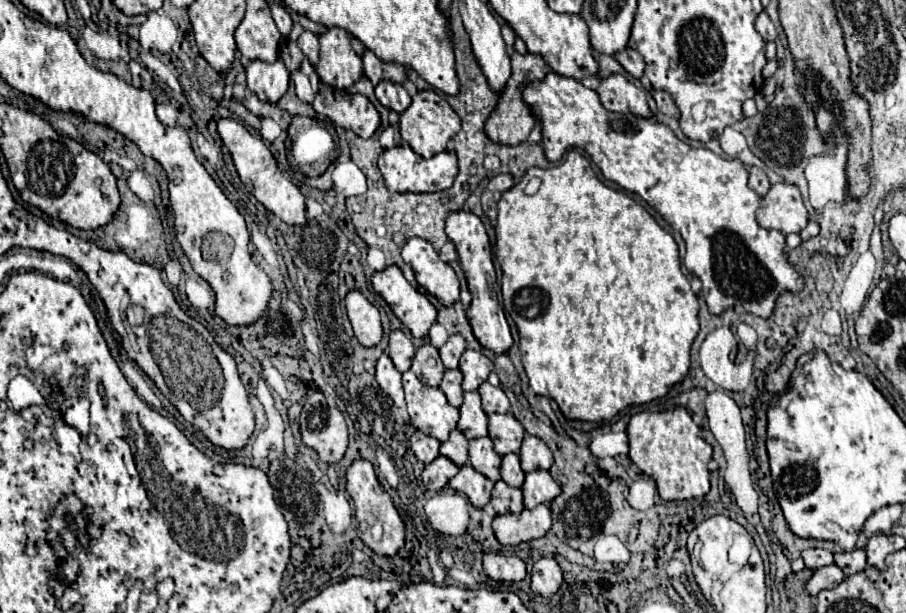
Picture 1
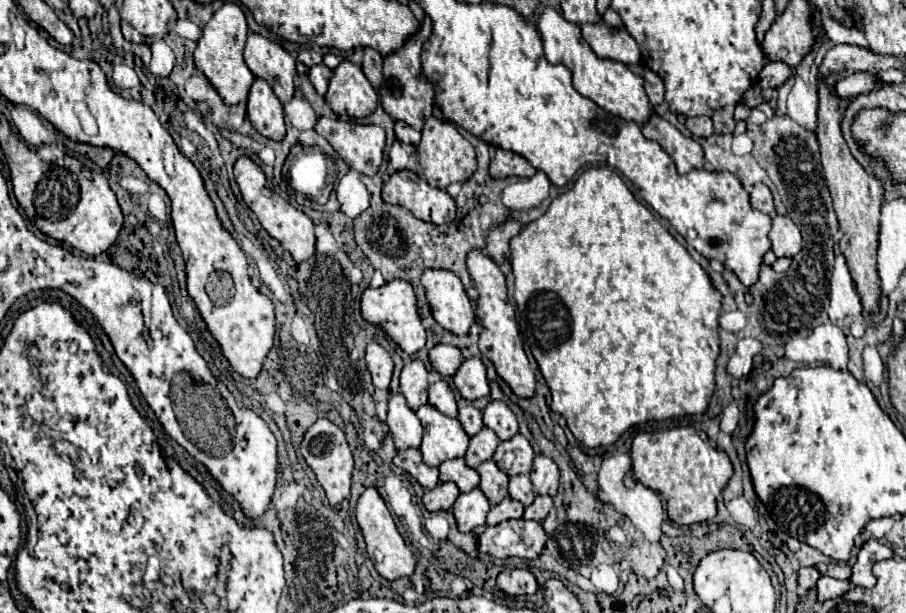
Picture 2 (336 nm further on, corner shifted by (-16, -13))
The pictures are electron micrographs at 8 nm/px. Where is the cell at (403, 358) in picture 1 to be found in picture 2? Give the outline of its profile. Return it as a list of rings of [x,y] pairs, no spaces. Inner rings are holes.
[[[420,359],[410,361],[404,365],[400,373],[400,393],[406,397],[406,405],[416,411],[420,405],[428,401],[428,381],[426,381],[426,367]]]

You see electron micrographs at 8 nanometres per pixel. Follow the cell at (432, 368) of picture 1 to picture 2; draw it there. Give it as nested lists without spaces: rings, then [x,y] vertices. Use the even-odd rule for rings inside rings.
[[[436,381],[434,385],[430,385],[428,389],[428,403],[434,405],[440,413],[448,415],[448,417],[456,417],[458,409],[456,409],[456,399],[452,389],[448,387],[446,381]]]

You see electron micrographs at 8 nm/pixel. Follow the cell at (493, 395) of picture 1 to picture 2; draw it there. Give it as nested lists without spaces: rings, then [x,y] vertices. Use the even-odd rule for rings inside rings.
[[[502,401],[488,403],[488,407],[482,411],[482,417],[484,417],[484,425],[488,429],[492,429],[502,441],[506,441],[518,433],[516,415]]]

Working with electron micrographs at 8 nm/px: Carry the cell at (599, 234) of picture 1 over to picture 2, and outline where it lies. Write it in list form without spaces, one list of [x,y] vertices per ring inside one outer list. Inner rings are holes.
[[[598,166],[598,167],[590,167],[586,169],[578,179],[576,179],[576,185],[570,189],[570,191],[566,191],[566,193],[562,193],[562,195],[558,195],[554,201],[552,201],[552,205],[550,205],[550,209],[548,209],[548,213],[544,215],[544,217],[540,217],[538,221],[532,221],[530,225],[526,225],[516,237],[512,238],[510,241],[510,251],[511,251],[511,266],[512,273],[515,279],[515,291],[514,291],[514,300],[515,305],[518,309],[518,325],[520,325],[520,333],[522,333],[522,337],[526,339],[526,343],[530,345],[530,351],[532,351],[532,355],[534,355],[534,359],[536,359],[536,363],[538,363],[538,367],[540,367],[540,371],[542,371],[542,375],[544,375],[544,379],[546,379],[546,383],[548,383],[548,387],[550,387],[550,393],[552,396],[552,403],[550,403],[550,409],[552,411],[556,411],[556,413],[560,413],[564,419],[566,419],[566,423],[568,423],[568,429],[572,431],[572,435],[578,439],[578,441],[582,441],[586,447],[606,447],[606,445],[612,445],[612,443],[616,443],[618,441],[618,437],[626,431],[626,429],[630,429],[630,427],[634,427],[634,425],[638,425],[638,423],[646,423],[646,421],[664,421],[664,419],[672,419],[672,417],[682,417],[682,415],[698,415],[698,413],[704,413],[706,409],[708,409],[708,403],[710,403],[710,397],[712,397],[712,393],[714,393],[714,387],[716,387],[716,381],[714,381],[714,371],[716,371],[716,359],[718,359],[718,353],[720,353],[720,337],[718,337],[718,315],[720,315],[720,305],[722,305],[722,295],[720,295],[720,291],[712,285],[712,279],[708,277],[708,273],[690,257],[690,253],[668,233],[668,229],[642,205],[642,203],[638,203],[636,199],[634,199],[634,195],[630,193],[630,189],[626,187],[626,183],[618,177],[618,173],[611,169],[610,167]]]

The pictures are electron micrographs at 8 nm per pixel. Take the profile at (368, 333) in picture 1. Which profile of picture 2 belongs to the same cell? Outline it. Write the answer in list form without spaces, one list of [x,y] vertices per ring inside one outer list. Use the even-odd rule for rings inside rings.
[[[370,343],[366,347],[366,365],[368,371],[372,375],[372,383],[376,389],[386,389],[390,385],[390,377],[392,377],[392,359],[388,355],[386,349],[382,349],[378,343]]]

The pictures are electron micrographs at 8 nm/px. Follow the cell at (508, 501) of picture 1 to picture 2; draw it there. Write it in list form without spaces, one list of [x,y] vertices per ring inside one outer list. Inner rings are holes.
[[[506,497],[502,503],[494,505],[490,511],[488,511],[488,521],[486,525],[498,525],[502,521],[508,521],[508,519],[520,519],[524,513],[524,507],[520,505],[520,501],[514,501],[510,497]]]

